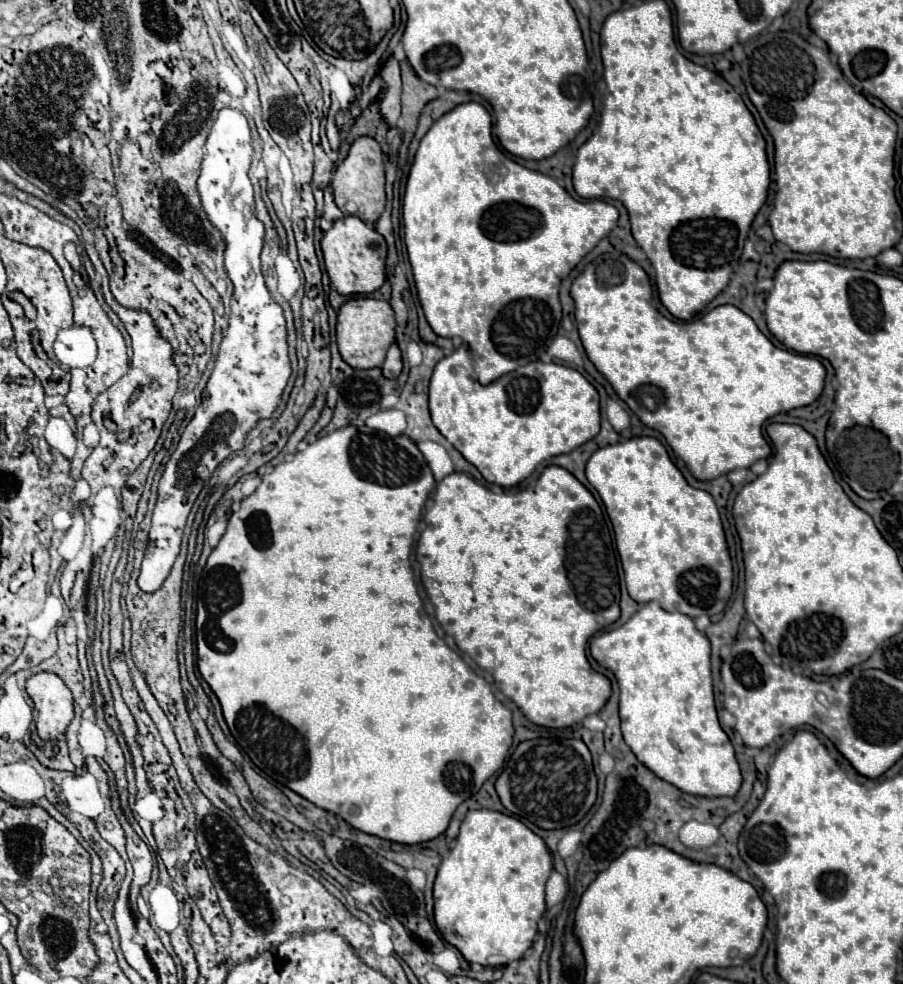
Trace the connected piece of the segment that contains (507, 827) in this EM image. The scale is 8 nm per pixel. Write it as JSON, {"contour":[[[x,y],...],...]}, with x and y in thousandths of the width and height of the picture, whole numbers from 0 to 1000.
{"contour":[[[529,822],[518,824],[509,838],[505,859],[487,877],[481,897],[481,936],[489,952],[503,960],[518,979],[556,983],[580,971],[596,948],[596,936],[605,926],[602,901],[611,885],[611,869],[600,851],[571,830]]]}

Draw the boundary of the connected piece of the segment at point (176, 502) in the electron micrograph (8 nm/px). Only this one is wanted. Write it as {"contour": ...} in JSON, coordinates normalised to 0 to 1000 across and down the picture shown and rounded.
{"contour":[[[244,111],[228,147],[224,174],[217,184],[224,210],[230,225],[248,243],[248,273],[259,290],[255,304],[255,330],[244,349],[237,377],[224,399],[217,422],[202,440],[175,493],[175,509],[168,521],[166,550],[159,562],[153,595],[162,603],[171,603],[186,586],[199,560],[208,521],[230,491],[237,477],[255,460],[268,456],[270,444],[288,428],[303,420],[312,397],[323,381],[317,349],[317,326],[312,312],[301,304],[288,275],[288,255],[292,249],[292,227],[283,221],[281,192],[275,182],[279,162],[279,137],[275,121],[261,111]]]}

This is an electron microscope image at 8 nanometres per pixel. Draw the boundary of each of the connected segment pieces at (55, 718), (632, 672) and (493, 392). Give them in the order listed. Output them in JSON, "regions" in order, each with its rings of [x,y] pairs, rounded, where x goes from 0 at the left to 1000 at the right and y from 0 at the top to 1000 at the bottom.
{"regions":[[[[42,684],[31,690],[29,702],[42,723],[42,747],[49,753],[69,747],[82,731],[82,708],[73,694],[60,684]]],[[[730,611],[711,615],[691,635],[669,641],[653,651],[656,668],[676,680],[687,696],[687,731],[689,747],[695,759],[731,792],[749,798],[757,806],[777,810],[815,808],[822,798],[819,779],[806,747],[800,743],[791,718],[788,686],[786,686],[786,651],[775,643],[757,623],[740,623]]],[[[509,351],[501,361],[485,367],[476,385],[478,428],[483,436],[520,468],[540,491],[557,496],[573,494],[602,466],[625,462],[653,448],[664,438],[664,401],[638,375],[591,367],[560,379],[543,391],[532,391],[520,369],[518,351]]]]}

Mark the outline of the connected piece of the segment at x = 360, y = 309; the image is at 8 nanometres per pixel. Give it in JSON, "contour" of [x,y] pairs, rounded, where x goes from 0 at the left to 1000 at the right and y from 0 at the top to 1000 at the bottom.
{"contour":[[[399,302],[381,308],[377,312],[372,328],[372,347],[379,365],[392,375],[423,373],[427,357],[436,349],[436,334],[439,334],[439,324],[430,306]]]}

